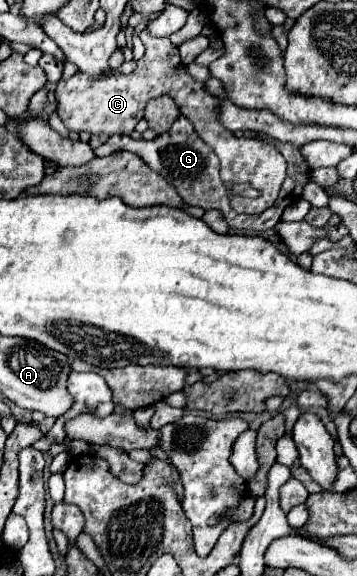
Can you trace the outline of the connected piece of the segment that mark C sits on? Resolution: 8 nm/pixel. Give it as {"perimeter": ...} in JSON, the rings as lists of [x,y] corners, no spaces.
{"perimeter":[[[142,29],[140,31],[140,39],[142,39],[142,43],[146,47],[146,53],[144,53],[142,59],[136,61],[136,69],[130,75],[108,75],[108,77],[102,77],[102,79],[94,79],[90,75],[82,75],[78,71],[70,79],[62,79],[58,83],[56,101],[58,101],[58,115],[62,115],[62,123],[70,131],[88,131],[88,133],[106,133],[106,135],[130,135],[134,131],[136,123],[144,117],[144,109],[146,109],[148,101],[156,99],[160,95],[168,95],[168,97],[172,97],[176,101],[180,113],[194,123],[196,135],[200,139],[204,139],[216,151],[216,155],[220,159],[220,179],[226,185],[226,189],[230,189],[236,183],[248,183],[250,187],[254,187],[260,193],[256,199],[230,195],[230,207],[236,213],[246,213],[246,215],[254,215],[254,213],[266,211],[276,201],[280,185],[282,185],[282,181],[286,177],[286,159],[282,157],[282,153],[278,153],[274,145],[262,141],[259,137],[236,137],[222,123],[218,123],[218,117],[220,117],[220,105],[218,105],[220,101],[218,101],[218,97],[208,93],[206,83],[198,83],[188,75],[186,65],[180,61],[178,47],[172,45],[172,41],[168,37],[158,39],[158,37],[152,37],[146,29]]]}

